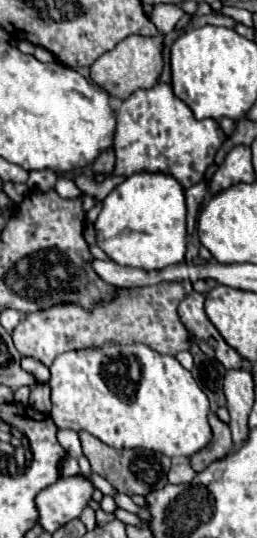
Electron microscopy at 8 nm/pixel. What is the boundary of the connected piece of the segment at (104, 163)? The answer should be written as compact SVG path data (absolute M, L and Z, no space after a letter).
M107 150L105 154L101 154L101 156L95 160L95 164L93 164L93 172L95 172L95 174L99 174L99 172L111 174L113 164L115 164L115 154L113 154L113 150Z

